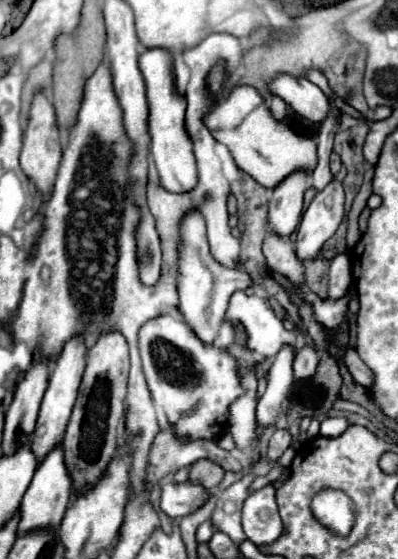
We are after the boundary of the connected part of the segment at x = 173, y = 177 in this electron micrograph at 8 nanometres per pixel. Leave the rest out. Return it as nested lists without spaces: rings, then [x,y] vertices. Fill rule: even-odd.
[[[145,49],[139,55],[139,69],[147,87],[147,103],[149,103],[149,153],[159,171],[161,185],[173,193],[189,191],[197,183],[197,167],[191,139],[185,131],[183,115],[185,115],[185,97],[177,91],[175,75],[173,75],[173,53],[169,49]]]

